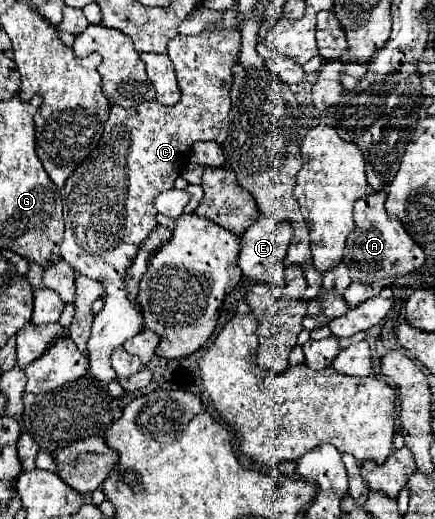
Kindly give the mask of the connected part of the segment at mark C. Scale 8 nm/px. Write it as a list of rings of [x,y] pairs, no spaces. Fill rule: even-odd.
[[[203,30],[195,36],[177,34],[169,42],[169,58],[175,66],[175,74],[181,91],[179,102],[175,106],[163,106],[157,100],[143,102],[135,108],[121,108],[113,106],[109,112],[109,120],[105,122],[105,132],[97,144],[97,148],[81,162],[81,168],[75,168],[73,174],[67,178],[65,186],[61,188],[63,198],[63,220],[65,220],[65,236],[61,242],[61,256],[63,260],[83,276],[99,280],[105,286],[105,306],[95,316],[89,346],[89,372],[103,384],[115,378],[111,368],[111,352],[123,346],[125,340],[133,338],[143,328],[141,310],[131,304],[129,292],[125,288],[127,270],[133,264],[139,248],[145,244],[147,236],[157,228],[155,222],[155,208],[153,198],[163,190],[173,188],[175,178],[181,174],[183,166],[187,164],[187,152],[197,140],[213,140],[223,144],[229,130],[229,80],[231,80],[231,66],[237,62],[241,50],[241,32],[239,30]]]

